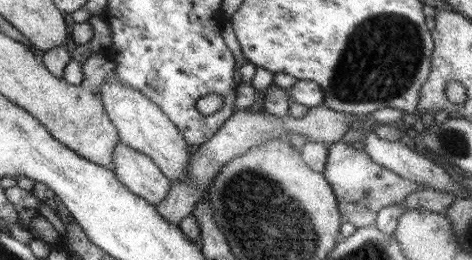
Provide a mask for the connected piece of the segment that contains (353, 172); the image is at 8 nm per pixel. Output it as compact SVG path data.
M344 142L328 145L328 157L322 174L336 193L338 208L343 222L362 228L376 223L379 211L388 205L401 204L414 191L423 190L427 185L409 181L374 163L368 153Z

